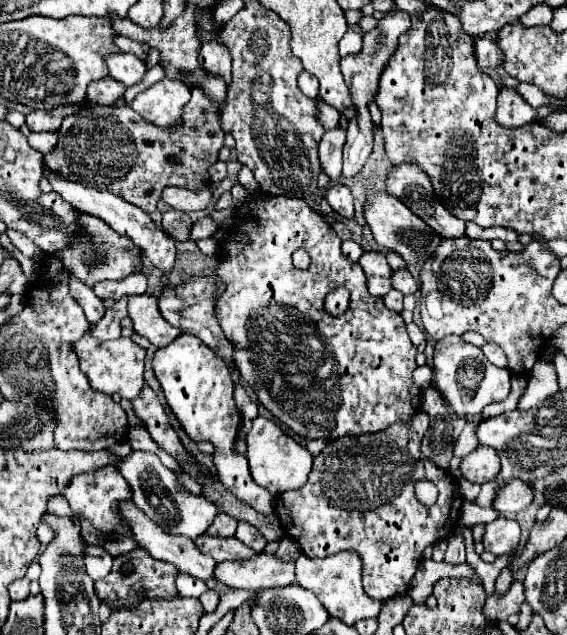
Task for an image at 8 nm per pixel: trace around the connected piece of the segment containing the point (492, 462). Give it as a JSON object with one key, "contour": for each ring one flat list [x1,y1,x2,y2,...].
{"contour":[[479,446,471,454,467,454,461,462,463,478,467,478,473,484,483,484,493,480,499,470,501,470,499,456,489,446]]}

